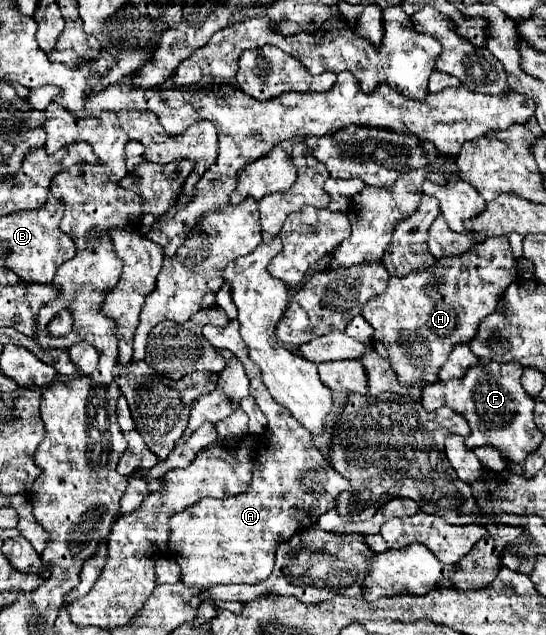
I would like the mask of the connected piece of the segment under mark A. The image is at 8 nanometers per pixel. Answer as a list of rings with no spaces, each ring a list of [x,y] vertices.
[[[229,321],[225,327],[207,325],[203,329],[203,335],[209,339],[209,343],[215,349],[227,349],[235,357],[241,359],[245,373],[251,381],[251,395],[255,397],[257,405],[261,407],[263,415],[267,417],[267,443],[259,447],[257,459],[255,459],[255,475],[251,481],[251,487],[247,493],[231,497],[231,499],[201,499],[195,507],[189,507],[183,513],[175,513],[169,521],[171,533],[169,533],[169,553],[181,567],[181,577],[187,587],[211,587],[211,585],[229,585],[229,583],[261,583],[267,579],[273,571],[275,551],[279,543],[291,539],[291,535],[311,527],[317,523],[317,519],[335,507],[337,495],[347,489],[347,479],[341,477],[337,471],[333,471],[331,463],[323,453],[315,447],[311,433],[293,417],[285,407],[279,407],[275,399],[271,399],[267,387],[261,381],[259,367],[249,359],[247,345],[243,343],[239,335],[239,321]]]

